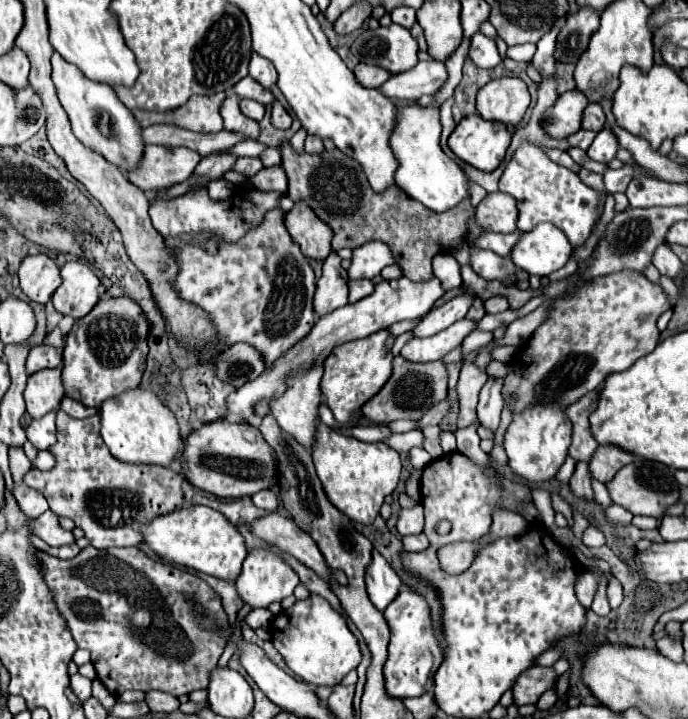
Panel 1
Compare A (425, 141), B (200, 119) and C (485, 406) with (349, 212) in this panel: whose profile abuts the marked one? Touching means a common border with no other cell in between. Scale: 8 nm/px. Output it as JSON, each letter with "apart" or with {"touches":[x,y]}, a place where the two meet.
{"A":{"touches":[423,204]},"B":"apart","C":"apart"}

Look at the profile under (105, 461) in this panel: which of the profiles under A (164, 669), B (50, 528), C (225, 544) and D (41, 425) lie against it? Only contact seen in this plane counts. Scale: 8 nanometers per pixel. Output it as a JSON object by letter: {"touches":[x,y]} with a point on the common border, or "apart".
{"A":{"touches":[112,546]},"B":{"touches":[53,512]},"C":{"touches":[155,518]},"D":{"touches":[55,430]}}

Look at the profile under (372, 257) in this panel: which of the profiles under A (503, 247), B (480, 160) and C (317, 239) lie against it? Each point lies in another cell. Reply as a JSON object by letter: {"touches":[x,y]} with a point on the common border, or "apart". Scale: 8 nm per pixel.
{"A":"apart","B":"apart","C":"apart"}

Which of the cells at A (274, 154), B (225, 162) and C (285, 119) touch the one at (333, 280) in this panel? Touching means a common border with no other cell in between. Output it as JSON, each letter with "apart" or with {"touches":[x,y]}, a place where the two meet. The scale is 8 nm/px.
{"A":"apart","B":"apart","C":"apart"}

